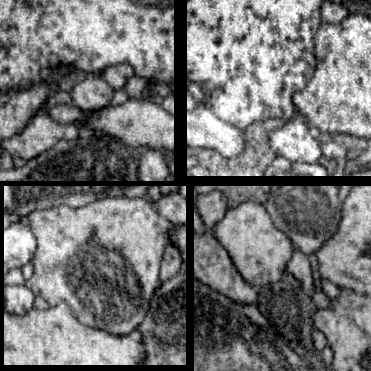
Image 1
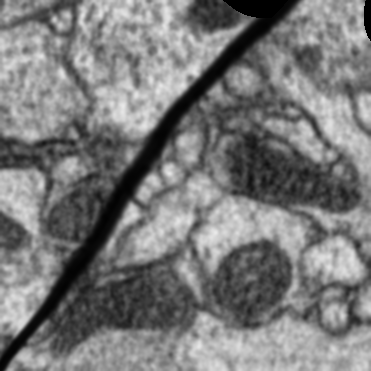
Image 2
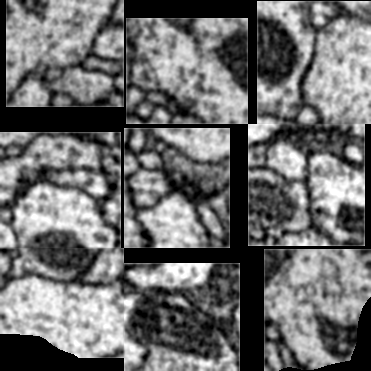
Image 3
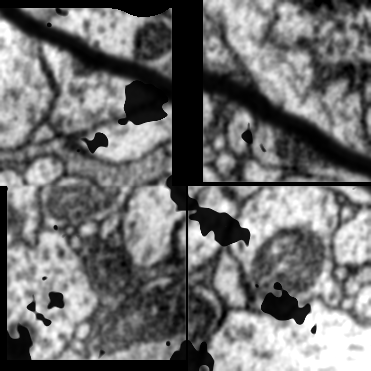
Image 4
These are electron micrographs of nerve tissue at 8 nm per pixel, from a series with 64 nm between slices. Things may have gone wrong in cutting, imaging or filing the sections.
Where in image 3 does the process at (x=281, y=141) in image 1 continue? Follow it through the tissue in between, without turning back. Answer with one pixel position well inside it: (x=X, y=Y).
(x=283, y=157)

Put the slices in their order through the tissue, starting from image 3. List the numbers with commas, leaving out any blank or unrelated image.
3, 4, 2, 1

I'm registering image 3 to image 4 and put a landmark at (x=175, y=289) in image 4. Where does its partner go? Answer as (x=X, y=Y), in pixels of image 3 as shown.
(x=161, y=302)

